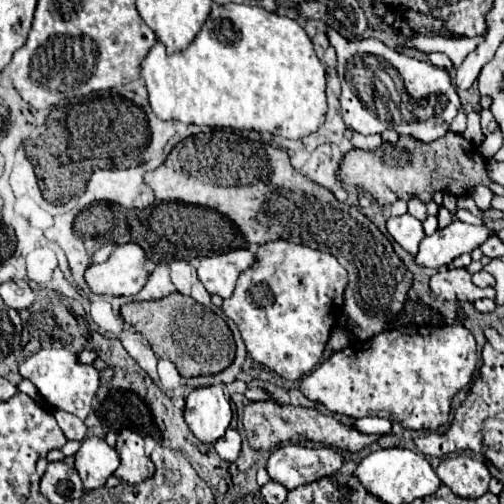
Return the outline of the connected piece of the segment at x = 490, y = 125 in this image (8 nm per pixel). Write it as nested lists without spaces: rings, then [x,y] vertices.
[[[483,109],[481,111],[481,131],[483,131],[483,135],[493,133],[495,129],[497,129],[497,121],[493,119],[493,115],[491,115],[489,109]]]

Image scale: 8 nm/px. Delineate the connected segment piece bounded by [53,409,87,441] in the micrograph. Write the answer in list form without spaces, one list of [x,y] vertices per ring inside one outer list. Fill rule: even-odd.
[[[59,409],[53,415],[55,415],[55,419],[57,419],[57,423],[63,429],[67,439],[83,441],[87,437],[87,425],[79,417],[75,417],[71,413],[65,413],[65,411],[59,411]]]

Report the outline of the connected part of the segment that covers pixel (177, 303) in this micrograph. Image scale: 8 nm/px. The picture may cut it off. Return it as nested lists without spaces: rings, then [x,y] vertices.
[[[171,293],[157,301],[131,301],[121,307],[121,315],[123,315],[125,323],[133,325],[137,329],[137,333],[141,333],[147,339],[147,343],[153,347],[155,355],[173,361],[183,377],[217,375],[223,369],[227,369],[235,359],[235,341],[233,341],[233,335],[231,335],[231,329],[227,327],[227,323],[215,311],[199,305],[197,301],[193,301],[191,297],[185,297],[181,293]]]

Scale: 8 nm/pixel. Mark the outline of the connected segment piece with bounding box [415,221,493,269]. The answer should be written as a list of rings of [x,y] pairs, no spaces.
[[[453,221],[449,227],[437,229],[433,235],[425,237],[415,259],[423,267],[431,267],[431,269],[445,267],[455,257],[463,253],[471,253],[473,249],[481,247],[491,235],[493,229],[485,223],[467,225],[461,221]]]

